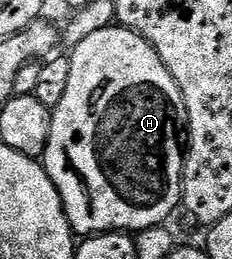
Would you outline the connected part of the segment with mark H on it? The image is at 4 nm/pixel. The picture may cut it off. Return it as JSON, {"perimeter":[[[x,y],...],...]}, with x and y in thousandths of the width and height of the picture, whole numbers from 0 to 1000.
{"perimeter":[[[470,104],[440,120],[405,120],[405,135],[371,135],[336,181],[302,197],[302,309],[284,317],[284,351],[267,363],[267,398],[224,425],[224,486],[216,490],[216,537],[181,610],[190,653],[216,676],[233,722],[259,741],[259,764],[276,788],[276,822],[293,834],[293,857],[310,865],[315,903],[349,919],[401,911],[422,900],[491,900],[547,892],[573,907],[599,903],[608,884],[664,884],[711,865],[707,853],[754,807],[784,792],[793,741],[793,595],[797,564],[784,556],[784,517],[810,475],[802,444],[802,398],[784,382],[784,351],[767,320],[750,320],[750,290],[716,274],[716,243],[681,228],[681,197],[612,151],[578,120],[530,104]]]}

